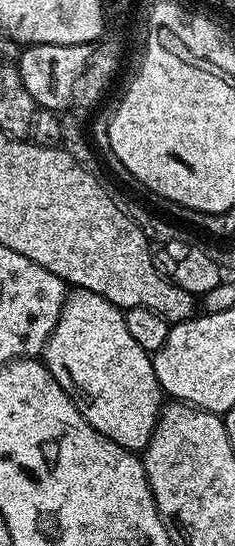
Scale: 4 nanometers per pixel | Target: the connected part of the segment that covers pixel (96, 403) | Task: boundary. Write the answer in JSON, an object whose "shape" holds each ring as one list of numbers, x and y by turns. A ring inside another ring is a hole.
{"shape":[[80,288,71,291,53,332,46,339,44,363,52,378,60,382,68,398,72,398,83,418,100,430,100,434,112,438,112,442,125,448,145,449,164,407,164,393,158,385,151,353,145,352,132,338,132,334,128,334,123,309,108,302,108,298,100,298,100,294,92,294,92,290]]}

